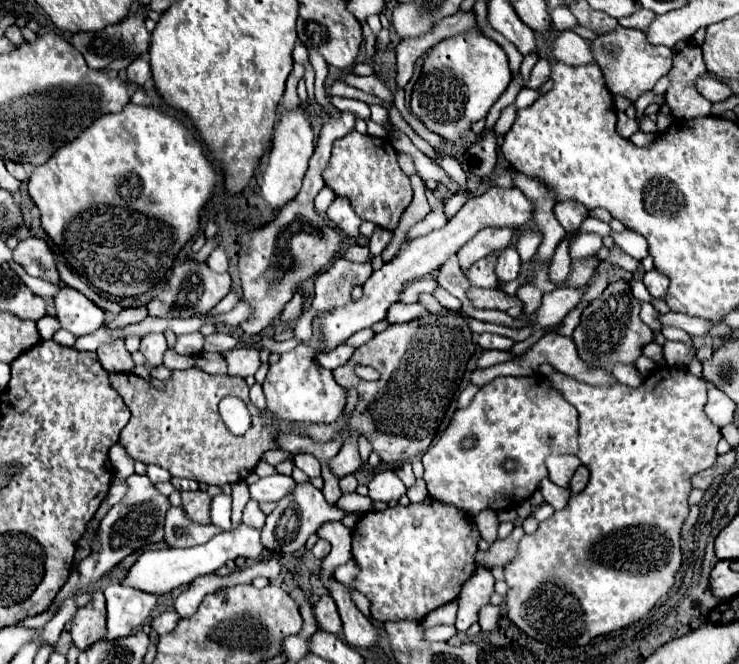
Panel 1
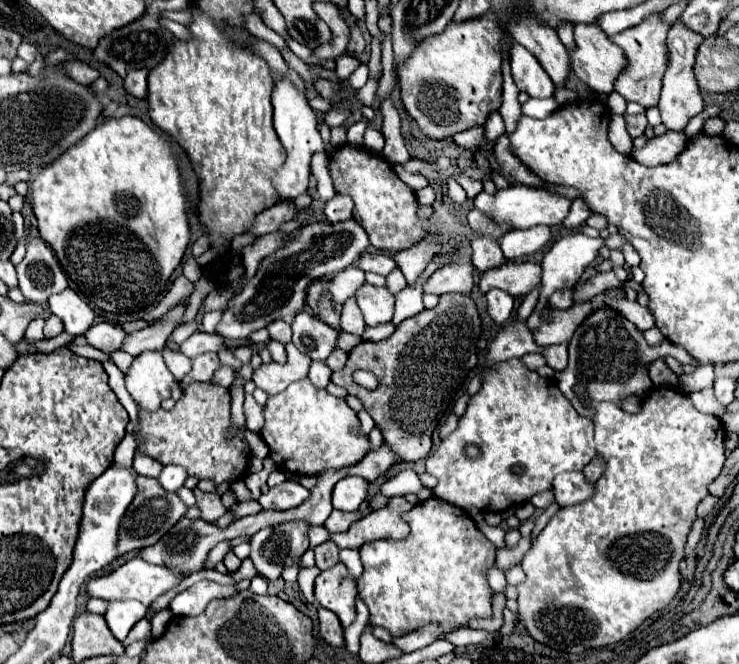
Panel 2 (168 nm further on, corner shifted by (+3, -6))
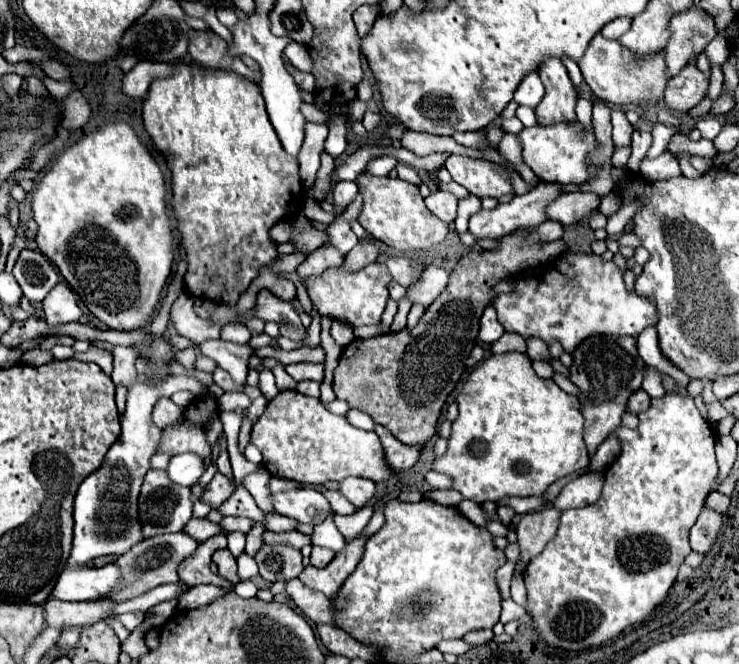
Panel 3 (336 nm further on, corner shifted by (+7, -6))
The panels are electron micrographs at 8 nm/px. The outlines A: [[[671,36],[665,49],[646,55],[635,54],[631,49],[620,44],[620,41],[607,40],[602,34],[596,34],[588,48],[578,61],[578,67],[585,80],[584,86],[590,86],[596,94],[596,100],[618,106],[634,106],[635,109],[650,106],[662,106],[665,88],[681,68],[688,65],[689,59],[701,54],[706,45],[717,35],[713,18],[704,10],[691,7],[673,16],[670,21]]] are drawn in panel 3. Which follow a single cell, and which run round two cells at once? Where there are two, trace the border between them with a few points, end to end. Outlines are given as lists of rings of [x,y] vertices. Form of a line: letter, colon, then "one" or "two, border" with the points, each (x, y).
A: two, border (665, 49), (665, 74), (669, 79)

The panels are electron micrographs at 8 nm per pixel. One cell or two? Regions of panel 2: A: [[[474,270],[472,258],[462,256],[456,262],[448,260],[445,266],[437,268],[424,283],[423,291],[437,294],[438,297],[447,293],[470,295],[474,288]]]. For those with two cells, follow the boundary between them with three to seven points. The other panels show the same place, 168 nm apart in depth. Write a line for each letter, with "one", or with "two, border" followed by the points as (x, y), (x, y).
A: one

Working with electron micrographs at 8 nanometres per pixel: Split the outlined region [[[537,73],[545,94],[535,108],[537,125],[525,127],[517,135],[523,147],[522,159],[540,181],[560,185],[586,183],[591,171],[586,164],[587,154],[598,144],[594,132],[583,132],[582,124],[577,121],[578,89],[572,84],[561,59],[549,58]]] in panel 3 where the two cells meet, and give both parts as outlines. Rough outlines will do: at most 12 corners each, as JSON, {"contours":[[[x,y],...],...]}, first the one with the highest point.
{"contours":[[[549,58],[537,73],[545,88],[537,125],[577,122],[580,96],[563,61]],[[525,127],[522,159],[540,181],[586,183],[594,132]]]}

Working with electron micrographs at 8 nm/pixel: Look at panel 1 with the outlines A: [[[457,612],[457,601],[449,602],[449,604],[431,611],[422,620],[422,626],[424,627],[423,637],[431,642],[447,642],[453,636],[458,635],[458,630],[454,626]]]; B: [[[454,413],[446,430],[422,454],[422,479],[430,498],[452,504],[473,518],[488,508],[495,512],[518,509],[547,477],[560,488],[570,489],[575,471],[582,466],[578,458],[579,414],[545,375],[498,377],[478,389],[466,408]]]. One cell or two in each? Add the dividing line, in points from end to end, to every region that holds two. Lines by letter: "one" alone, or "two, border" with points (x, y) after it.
A: two, border (453, 626), (441, 623), (424, 629)
B: two, border (577, 455), (569, 453), (549, 455), (544, 461), (548, 476)

